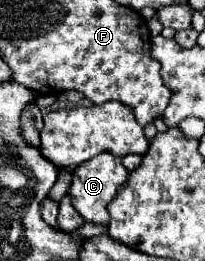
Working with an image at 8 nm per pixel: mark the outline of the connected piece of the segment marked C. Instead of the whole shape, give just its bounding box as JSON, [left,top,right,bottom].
[69,152,129,224]

